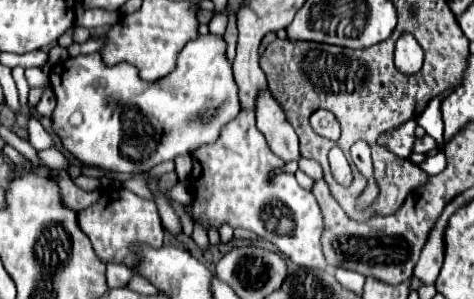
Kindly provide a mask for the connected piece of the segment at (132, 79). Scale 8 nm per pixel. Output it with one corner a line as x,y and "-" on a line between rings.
210,33
190,41
178,55
178,67
158,83
142,83
138,71
128,63
106,67
102,57
92,53
70,57
54,65
50,71
50,85
56,95
52,131
60,137
64,149
82,165
116,173
142,173
178,155
190,155
200,145
214,143
214,137
220,135
220,127
240,111
238,87
232,77
232,65
226,59
226,43
222,37

